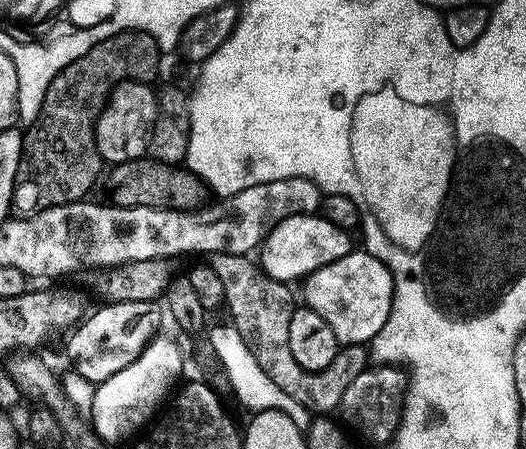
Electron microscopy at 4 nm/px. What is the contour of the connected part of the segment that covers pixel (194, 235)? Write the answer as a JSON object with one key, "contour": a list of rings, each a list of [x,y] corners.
{"contour":[[[295,176],[294,178],[278,178],[274,182],[262,182],[250,186],[233,196],[217,199],[218,206],[224,206],[224,200],[230,204],[230,222],[218,222],[206,230],[198,224],[188,234],[188,254],[192,254],[192,246],[198,246],[198,236],[204,242],[204,254],[225,252],[231,256],[247,256],[255,253],[263,245],[264,239],[282,222],[291,216],[310,216],[319,213],[322,208],[322,188],[309,176]]]}

